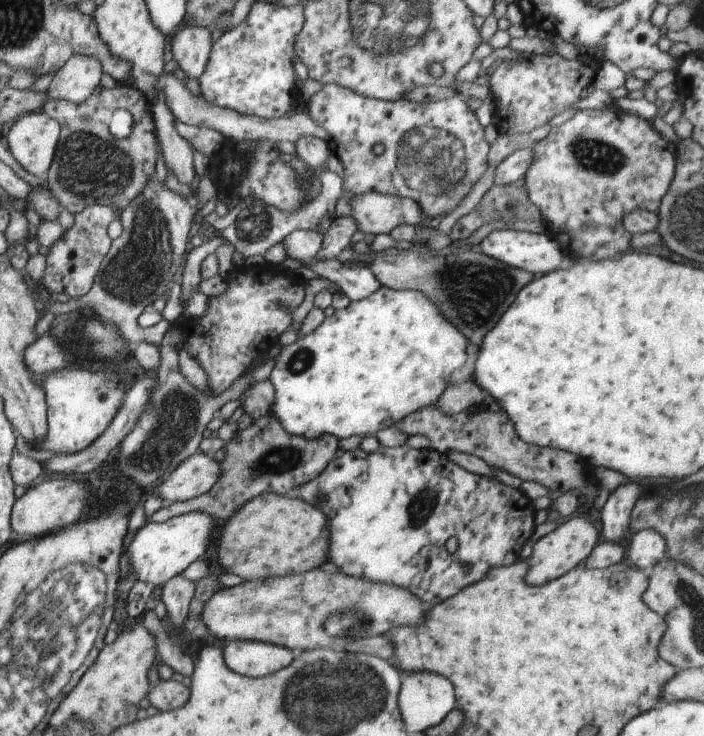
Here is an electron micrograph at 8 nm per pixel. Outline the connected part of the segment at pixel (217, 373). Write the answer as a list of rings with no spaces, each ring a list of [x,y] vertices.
[[[266,263],[253,267],[235,267],[228,283],[228,290],[219,296],[209,298],[206,314],[200,318],[187,319],[179,322],[181,340],[177,343],[177,351],[186,352],[199,365],[201,373],[208,378],[208,388],[214,395],[224,393],[261,354],[279,343],[281,334],[292,324],[288,308],[296,308],[305,296],[304,281],[300,280],[294,272],[280,272],[276,266],[280,264]]]

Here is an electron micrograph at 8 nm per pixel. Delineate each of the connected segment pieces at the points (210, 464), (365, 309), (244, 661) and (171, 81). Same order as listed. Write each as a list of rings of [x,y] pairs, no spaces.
[[[199,450],[148,494],[159,495],[164,505],[187,502],[209,492],[220,476],[219,462]]]
[[[384,287],[374,292],[369,298],[360,301],[351,301],[348,308],[344,310],[335,310],[332,316],[326,317],[324,322],[314,330],[311,334],[299,338],[289,346],[283,346],[279,357],[275,362],[274,369],[270,374],[269,380],[274,385],[274,404],[269,414],[278,420],[281,428],[290,435],[304,436],[309,440],[315,440],[320,436],[328,434],[336,439],[346,439],[352,436],[360,436],[362,438],[371,435],[377,435],[378,431],[388,426],[394,426],[401,419],[422,409],[423,407],[435,406],[444,390],[450,384],[452,372],[462,367],[467,361],[466,344],[468,340],[452,326],[444,320],[444,316],[438,312],[438,308],[434,304],[430,304],[426,300],[426,296],[420,292],[414,292],[411,289],[391,290]]]
[[[231,641],[222,648],[225,664],[248,677],[264,677],[279,672],[292,663],[292,652],[271,643]]]
[[[164,72],[159,79],[159,84],[157,85],[157,90],[160,89],[164,91],[166,104],[170,108],[170,111],[174,115],[176,121],[188,125],[208,127],[224,135],[226,139],[234,139],[235,141],[268,141],[274,144],[279,144],[281,141],[288,141],[296,144],[299,137],[312,136],[326,142],[328,142],[331,138],[329,133],[321,125],[312,121],[308,112],[292,114],[292,116],[288,116],[288,118],[284,116],[269,120],[251,115],[244,115],[242,113],[236,113],[231,109],[222,109],[221,107],[216,107],[211,103],[205,102],[188,90],[186,81],[178,80],[174,74],[167,76]]]

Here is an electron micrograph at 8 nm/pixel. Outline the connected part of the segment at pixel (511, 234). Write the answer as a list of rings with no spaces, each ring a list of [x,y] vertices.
[[[511,226],[508,230],[494,230],[478,247],[484,255],[510,267],[526,270],[534,276],[542,276],[560,267],[564,253],[561,247],[544,234],[521,232]]]

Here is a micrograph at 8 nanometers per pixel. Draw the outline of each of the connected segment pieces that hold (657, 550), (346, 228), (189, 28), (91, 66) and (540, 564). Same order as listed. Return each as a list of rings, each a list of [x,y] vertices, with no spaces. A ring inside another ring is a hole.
[[[651,529],[638,531],[633,537],[628,550],[628,560],[639,570],[656,568],[667,554],[665,539]]]
[[[352,217],[334,218],[328,231],[322,235],[323,240],[315,249],[317,260],[325,261],[339,255],[351,243],[352,235],[357,231]]]
[[[184,24],[172,36],[172,52],[188,79],[200,79],[211,52],[212,38],[207,28]]]
[[[76,56],[60,68],[47,90],[48,99],[63,99],[80,105],[94,93],[102,78],[101,65],[91,57]]]
[[[576,515],[575,518],[564,522],[554,532],[546,534],[534,544],[534,550],[532,550],[532,555],[529,557],[529,568],[525,577],[526,583],[546,584],[546,582],[561,578],[576,566],[585,563],[599,542],[598,532],[594,524],[586,518],[579,518]]]

